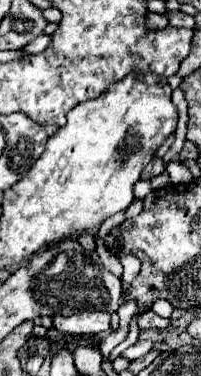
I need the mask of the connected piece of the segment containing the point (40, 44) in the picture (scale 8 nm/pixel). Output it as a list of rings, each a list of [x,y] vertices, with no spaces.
[[[41,34],[37,40],[33,40],[29,46],[25,46],[23,50],[27,52],[27,54],[39,54],[39,52],[43,52],[49,44],[51,44],[51,40],[53,40],[53,36],[49,36],[49,34]]]

